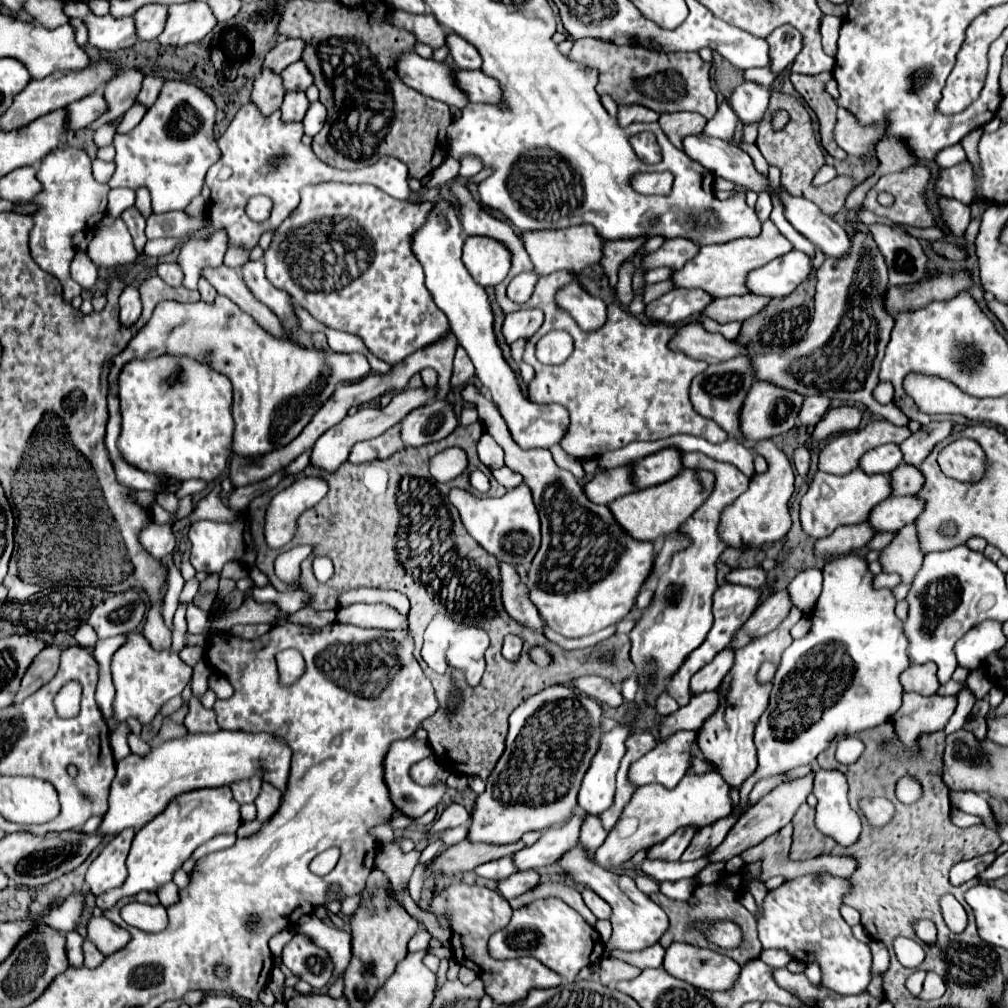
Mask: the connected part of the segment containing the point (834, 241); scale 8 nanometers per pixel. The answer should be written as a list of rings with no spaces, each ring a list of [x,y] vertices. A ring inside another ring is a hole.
[[[779,189],[779,195],[785,205],[787,221],[827,257],[843,257],[849,251],[849,235],[833,217],[803,197],[789,197],[783,189]]]

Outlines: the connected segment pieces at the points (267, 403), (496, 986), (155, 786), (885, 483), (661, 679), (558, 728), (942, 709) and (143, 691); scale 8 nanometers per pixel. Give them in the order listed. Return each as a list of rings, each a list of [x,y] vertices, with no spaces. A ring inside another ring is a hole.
[[[217,297],[213,305],[207,305],[203,301],[195,305],[177,303],[177,301],[159,303],[151,319],[145,323],[145,327],[139,329],[139,333],[135,333],[135,337],[127,343],[123,353],[117,353],[113,357],[109,371],[109,397],[107,397],[109,421],[107,421],[105,445],[109,451],[109,459],[115,467],[117,481],[127,489],[133,489],[135,500],[144,507],[155,502],[159,491],[175,493],[179,489],[179,483],[171,483],[167,487],[155,475],[137,471],[121,459],[117,451],[117,437],[121,431],[117,377],[127,361],[157,357],[163,353],[193,357],[231,379],[232,416],[235,419],[233,451],[245,457],[263,455],[271,449],[289,445],[307,427],[311,417],[317,413],[323,401],[331,397],[337,385],[359,381],[371,371],[367,359],[359,353],[347,355],[347,353],[333,353],[325,349],[305,347],[291,337],[275,337],[267,333],[251,315],[243,313],[227,297]]]
[[[451,885],[437,897],[433,897],[433,901],[429,903],[429,911],[437,917],[447,917],[453,933],[451,935],[453,957],[457,959],[457,963],[479,973],[481,981],[485,983],[485,993],[495,1001],[495,1005],[513,1005],[515,1001],[523,1001],[523,997],[527,997],[531,989],[549,989],[561,983],[561,977],[555,971],[547,969],[541,961],[535,959],[497,961],[487,953],[489,937],[497,933],[499,927],[505,927],[509,923],[513,911],[509,901],[497,891],[479,885]]]
[[[189,733],[181,739],[165,741],[151,749],[147,757],[129,755],[117,761],[117,777],[109,793],[109,809],[101,823],[103,835],[117,835],[127,827],[143,827],[153,817],[163,813],[171,799],[179,793],[195,789],[213,789],[229,785],[239,779],[247,779],[259,773],[265,781],[271,781],[277,789],[285,791],[291,771],[291,751],[287,745],[269,733]]]
[[[853,469],[847,475],[829,475],[817,471],[815,479],[809,485],[809,491],[801,499],[801,525],[803,531],[811,537],[823,539],[831,535],[841,525],[855,525],[867,521],[871,509],[883,499],[891,497],[891,477],[889,475],[869,475],[863,469]]]
[[[685,453],[683,467],[691,469],[709,469],[715,473],[715,491],[711,497],[681,525],[681,531],[693,539],[693,545],[677,555],[673,555],[671,567],[665,575],[659,577],[655,597],[651,605],[639,615],[633,611],[631,615],[637,619],[635,629],[631,631],[631,661],[637,667],[637,681],[643,691],[643,701],[655,707],[659,695],[667,693],[667,681],[671,681],[673,673],[679,671],[683,659],[689,657],[693,649],[697,649],[713,625],[711,615],[711,597],[717,589],[717,569],[715,561],[723,553],[725,545],[719,541],[719,521],[721,513],[731,501],[735,501],[749,485],[749,479],[731,463],[711,461],[703,453]]]
[[[553,685],[529,697],[509,717],[505,751],[473,809],[471,841],[515,843],[527,831],[543,831],[571,819],[579,785],[603,737],[601,705],[567,685]]]
[[[903,693],[902,706],[893,725],[897,729],[899,741],[907,747],[917,745],[917,737],[923,733],[941,731],[957,707],[957,697],[943,695],[919,695],[919,693]]]
[[[139,631],[127,633],[127,643],[113,655],[111,671],[113,685],[117,689],[113,709],[121,721],[129,717],[147,717],[147,703],[151,703],[151,717],[159,715],[161,707],[171,697],[179,695],[193,677],[193,669],[187,667],[179,655],[175,655],[171,649],[155,651]]]

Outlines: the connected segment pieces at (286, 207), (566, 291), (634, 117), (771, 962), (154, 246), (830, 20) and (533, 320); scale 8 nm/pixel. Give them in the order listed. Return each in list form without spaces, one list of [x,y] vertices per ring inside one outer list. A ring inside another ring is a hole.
[[[255,103],[243,105],[229,123],[227,131],[221,135],[219,139],[221,157],[205,177],[205,185],[211,189],[211,203],[207,211],[209,225],[197,231],[193,237],[207,237],[207,233],[225,229],[229,235],[229,245],[241,245],[253,249],[265,231],[275,231],[281,225],[281,221],[287,219],[289,213],[299,205],[299,191],[305,185],[325,181],[371,183],[395,199],[413,201],[415,195],[407,185],[407,165],[403,165],[403,161],[395,157],[381,157],[377,163],[367,165],[363,169],[341,171],[317,159],[311,147],[301,143],[301,137],[303,137],[303,125],[281,121],[281,111],[271,113],[271,117],[263,117],[263,113],[255,109]],[[255,195],[267,195],[273,201],[273,211],[267,221],[255,223],[245,213],[247,201]]]
[[[577,279],[569,281],[555,293],[555,303],[569,313],[583,331],[599,329],[605,323],[605,303],[599,297],[589,295]]]
[[[619,105],[617,121],[619,127],[627,127],[631,121],[657,121],[659,115],[643,105]]]
[[[767,949],[761,953],[759,957],[763,963],[767,963],[769,967],[785,967],[791,961],[791,955],[787,955],[785,951],[775,951],[775,949]]]
[[[155,239],[155,241],[147,241],[145,247],[143,247],[143,255],[149,255],[149,257],[161,257],[161,255],[167,255],[175,249],[179,241],[177,239]]]
[[[825,15],[820,25],[820,34],[823,37],[823,51],[827,55],[831,55],[831,57],[835,57],[835,51],[837,51],[837,40],[842,21],[837,16]]]
[[[521,309],[515,313],[505,315],[503,323],[503,335],[507,343],[517,341],[519,337],[531,337],[543,323],[543,311],[541,309]]]

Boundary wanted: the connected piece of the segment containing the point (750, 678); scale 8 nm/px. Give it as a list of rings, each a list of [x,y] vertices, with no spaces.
[[[793,609],[789,613],[789,617],[775,631],[771,631],[763,637],[751,639],[743,649],[735,651],[735,665],[729,673],[731,675],[731,687],[725,695],[725,703],[699,729],[697,745],[701,749],[703,759],[709,761],[709,765],[727,781],[727,785],[731,789],[741,789],[743,781],[747,781],[747,777],[751,777],[751,773],[755,773],[755,769],[757,769],[755,743],[753,743],[755,721],[759,721],[759,717],[763,715],[763,709],[767,709],[767,701],[769,701],[769,693],[771,693],[771,685],[757,681],[759,667],[761,667],[763,661],[775,661],[773,657],[781,657],[781,653],[793,641],[789,631],[801,617],[803,617],[801,611]]]

